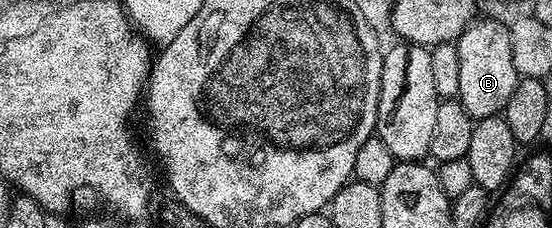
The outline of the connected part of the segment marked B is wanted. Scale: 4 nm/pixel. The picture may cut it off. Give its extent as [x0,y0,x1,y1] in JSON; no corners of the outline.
[456,17,519,118]

